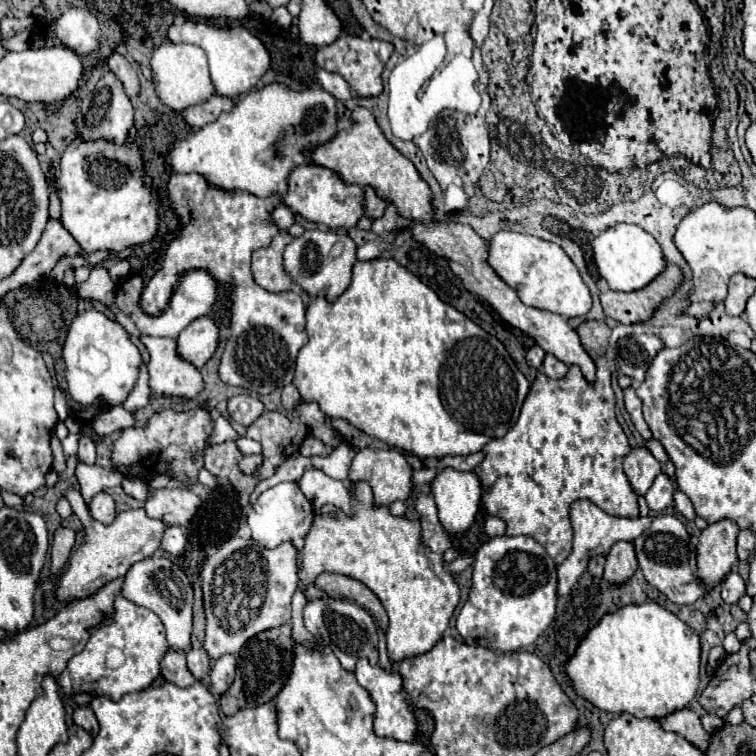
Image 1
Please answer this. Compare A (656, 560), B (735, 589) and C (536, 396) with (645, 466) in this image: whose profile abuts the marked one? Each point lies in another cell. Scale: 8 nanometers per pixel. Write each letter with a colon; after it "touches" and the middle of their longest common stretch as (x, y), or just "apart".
A: apart
B: apart
C: touches (626, 473)

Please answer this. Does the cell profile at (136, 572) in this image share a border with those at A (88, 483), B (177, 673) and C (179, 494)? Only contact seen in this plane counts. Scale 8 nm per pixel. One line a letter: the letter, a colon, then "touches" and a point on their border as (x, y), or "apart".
A: apart
B: touches (176, 649)
C: apart

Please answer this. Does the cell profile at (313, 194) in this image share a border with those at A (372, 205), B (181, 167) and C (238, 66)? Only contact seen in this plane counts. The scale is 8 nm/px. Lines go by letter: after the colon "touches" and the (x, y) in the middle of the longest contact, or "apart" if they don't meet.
A: touches (364, 201)
B: touches (290, 174)
C: apart

